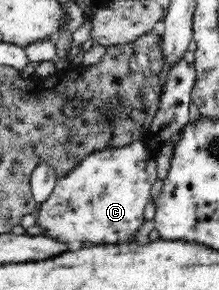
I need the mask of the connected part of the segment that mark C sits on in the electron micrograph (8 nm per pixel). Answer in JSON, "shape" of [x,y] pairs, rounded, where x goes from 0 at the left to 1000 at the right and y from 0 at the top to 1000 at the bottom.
{"shape":[[[822,203],[813,217],[781,224],[763,259],[721,383],[676,445],[676,469],[648,483],[621,483],[566,507],[511,507],[470,521],[438,521],[374,548],[301,603],[251,631],[247,659],[205,700],[178,703],[164,728],[174,741],[169,779],[210,786],[205,814],[274,828],[279,838],[411,834],[411,845],[530,845],[621,834],[621,803],[658,776],[658,724],[685,707],[685,652],[712,631],[712,541],[740,503],[772,497],[781,472],[804,466],[840,431],[868,417],[858,369],[868,369],[872,314],[895,279],[900,245],[890,224]]]}

